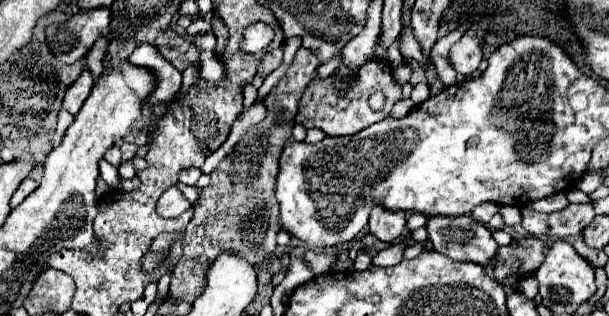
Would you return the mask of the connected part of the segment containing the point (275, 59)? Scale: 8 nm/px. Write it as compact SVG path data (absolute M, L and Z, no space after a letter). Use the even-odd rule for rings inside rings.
M275 49L275 51L269 51L263 55L261 63L259 63L259 69L257 69L257 75L259 77L267 77L271 71L275 71L279 65L283 63L283 49Z

